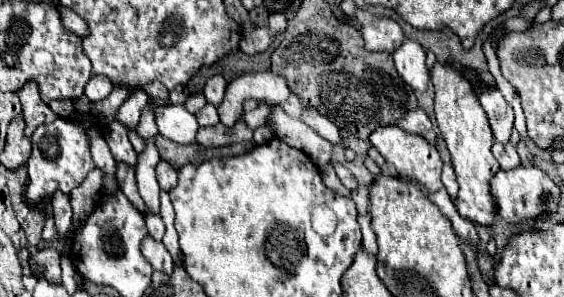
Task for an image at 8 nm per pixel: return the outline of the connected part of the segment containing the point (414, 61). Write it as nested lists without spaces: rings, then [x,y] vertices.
[[[405,39],[401,47],[393,53],[395,67],[399,75],[417,91],[427,91],[427,81],[429,81],[429,69],[425,67],[425,49],[413,41]]]

